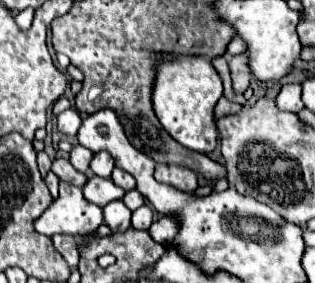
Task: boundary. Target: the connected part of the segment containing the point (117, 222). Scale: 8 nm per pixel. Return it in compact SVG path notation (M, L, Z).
M113 200L103 208L105 214L105 224L111 228L111 232L123 232L131 228L131 210L121 202Z

